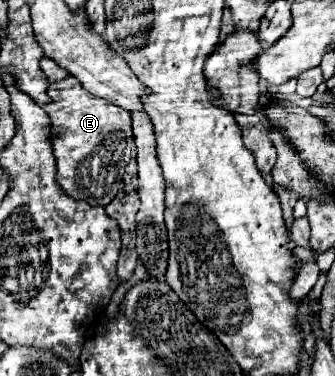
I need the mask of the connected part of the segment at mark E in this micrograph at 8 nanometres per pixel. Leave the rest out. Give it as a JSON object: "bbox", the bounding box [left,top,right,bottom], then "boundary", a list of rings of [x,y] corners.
{"bbox":[42,76,134,206],"boundary":[[[68,76],[62,82],[54,82],[48,86],[46,90],[50,102],[44,104],[42,108],[46,110],[46,114],[52,120],[52,150],[54,150],[54,158],[56,158],[56,182],[62,188],[64,194],[68,194],[74,200],[84,200],[90,206],[106,206],[110,204],[110,200],[118,194],[120,184],[122,184],[122,176],[124,170],[130,162],[132,156],[132,148],[134,148],[134,136],[132,136],[132,128],[130,128],[130,114],[104,100],[98,98],[94,94],[90,94],[88,90],[82,88],[82,84],[78,84],[78,80],[74,80],[74,76]]]}

